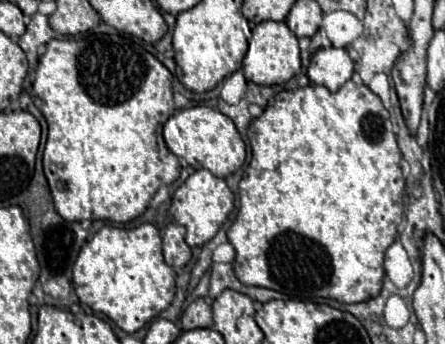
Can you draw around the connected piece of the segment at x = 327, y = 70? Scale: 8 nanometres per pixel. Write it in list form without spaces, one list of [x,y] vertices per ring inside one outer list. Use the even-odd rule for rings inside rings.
[[[321,47],[311,55],[307,77],[311,83],[337,91],[353,75],[353,61],[345,49]]]

